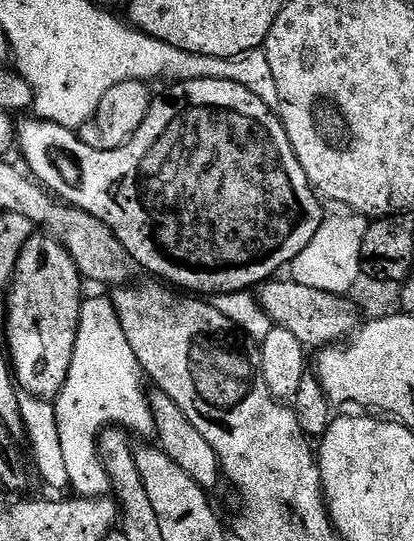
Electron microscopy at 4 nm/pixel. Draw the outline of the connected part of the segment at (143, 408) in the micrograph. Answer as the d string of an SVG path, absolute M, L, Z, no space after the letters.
M107 296L81 300L70 371L62 391L54 399L63 460L75 496L105 496L109 480L98 444L104 429L127 429L141 439L155 434L154 415L148 402L150 393L144 390L144 385L144 369L130 348L130 339L126 339L126 331L122 331L118 311L111 300Z

